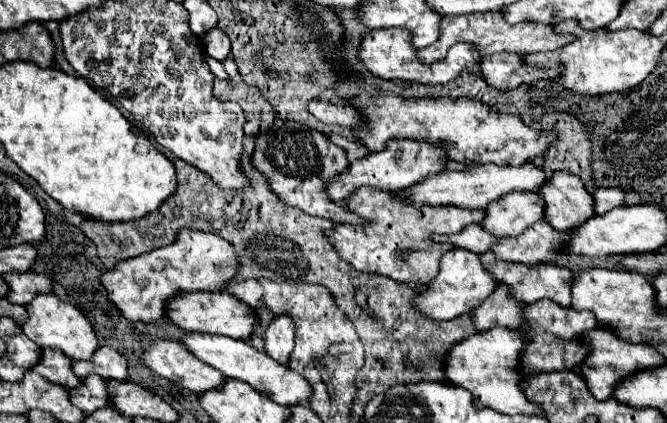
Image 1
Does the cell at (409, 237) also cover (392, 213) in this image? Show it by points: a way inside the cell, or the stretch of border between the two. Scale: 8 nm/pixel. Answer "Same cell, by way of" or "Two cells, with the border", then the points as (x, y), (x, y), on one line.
Same cell, by way of (403, 225)

